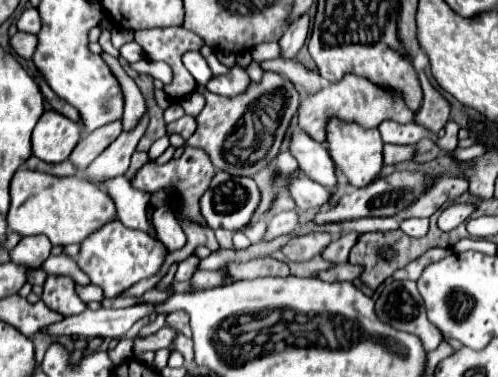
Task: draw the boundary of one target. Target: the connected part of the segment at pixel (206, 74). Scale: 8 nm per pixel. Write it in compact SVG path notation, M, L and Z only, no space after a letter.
M196 50L184 52L182 62L184 62L184 66L188 68L188 72L194 76L194 80L196 80L198 84L206 84L206 82L212 78L212 72L210 72L210 68L208 68L208 64L206 64L206 60L202 58L200 52L196 52Z

